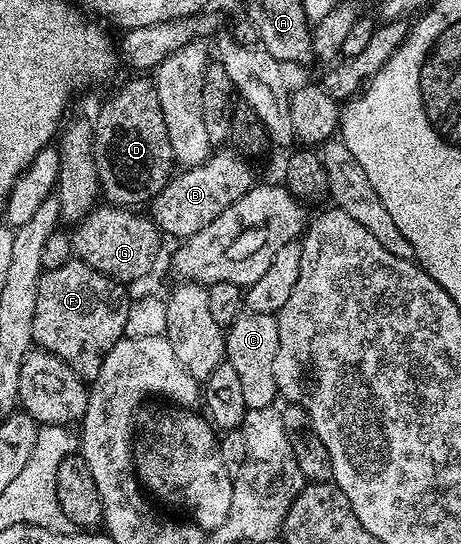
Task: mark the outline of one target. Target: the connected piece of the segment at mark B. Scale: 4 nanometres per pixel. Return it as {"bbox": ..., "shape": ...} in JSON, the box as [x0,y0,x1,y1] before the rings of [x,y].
{"bbox":[148,149,255,241],"shape":[[[236,149],[214,150],[207,161],[178,170],[166,187],[148,204],[148,214],[166,236],[174,235],[177,241],[188,239],[190,235],[211,225],[211,221],[215,221],[215,217],[219,217],[227,205],[239,201],[243,193],[253,188],[255,178],[249,163],[252,162]]]}

